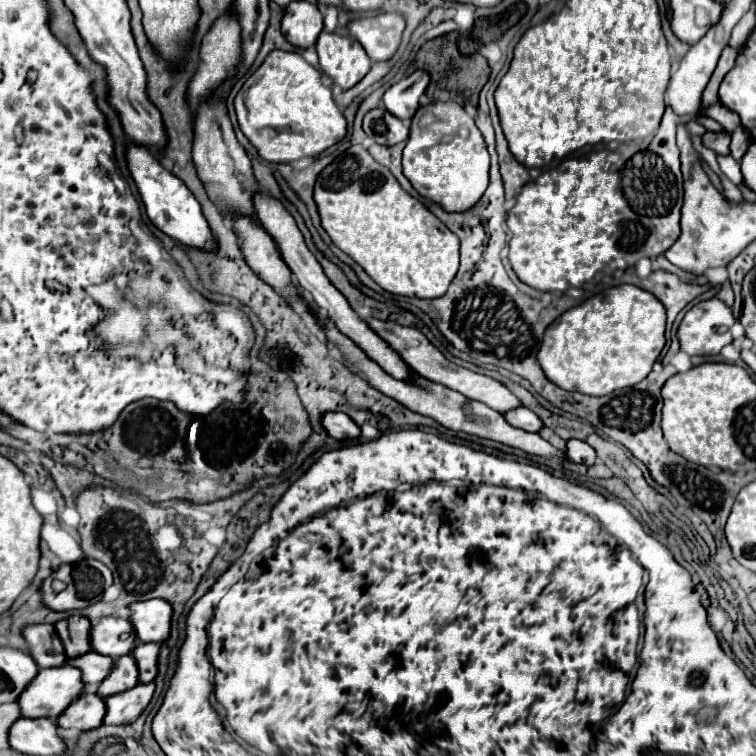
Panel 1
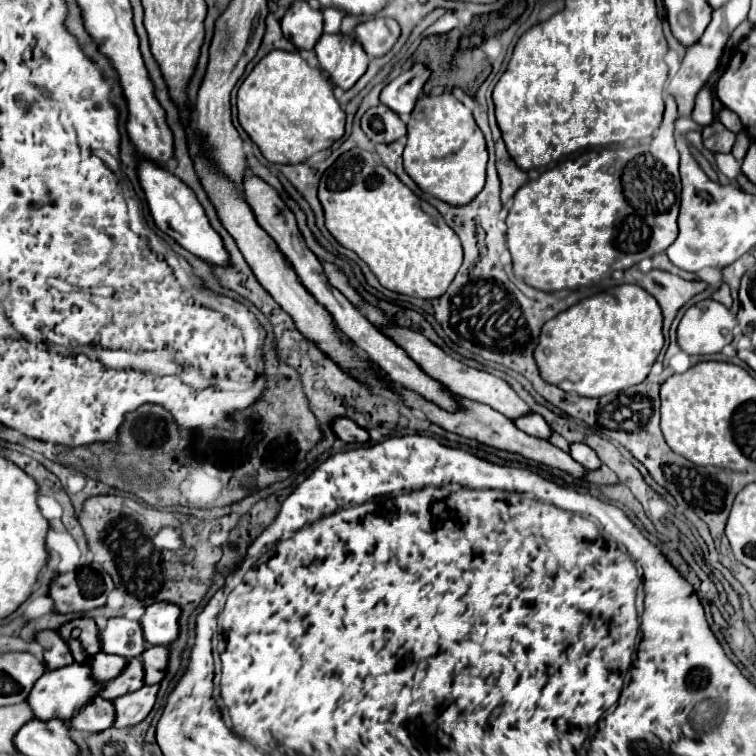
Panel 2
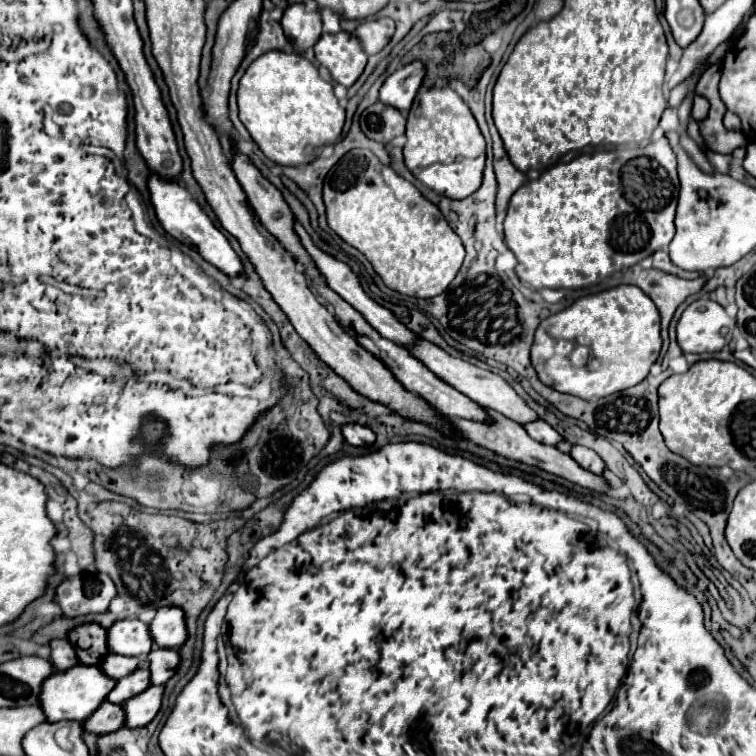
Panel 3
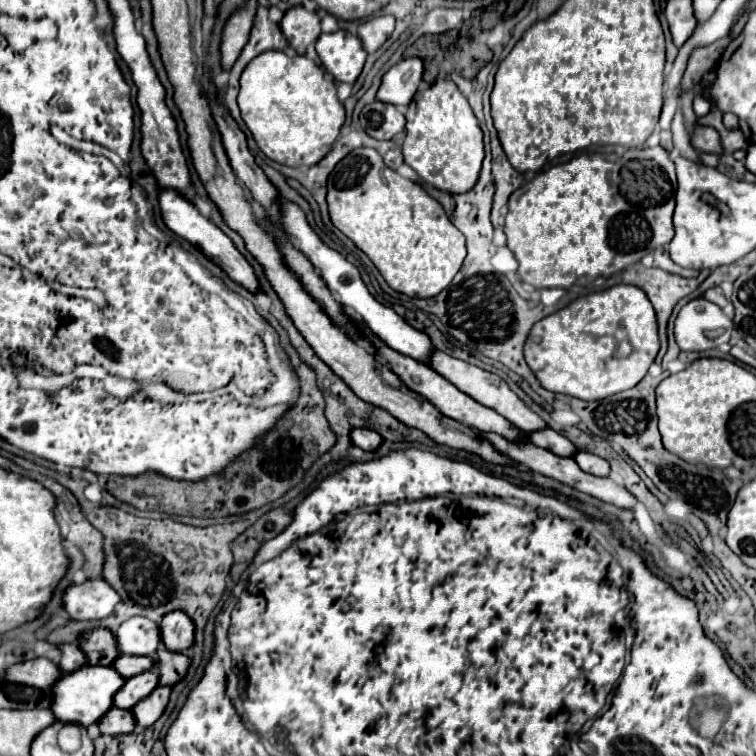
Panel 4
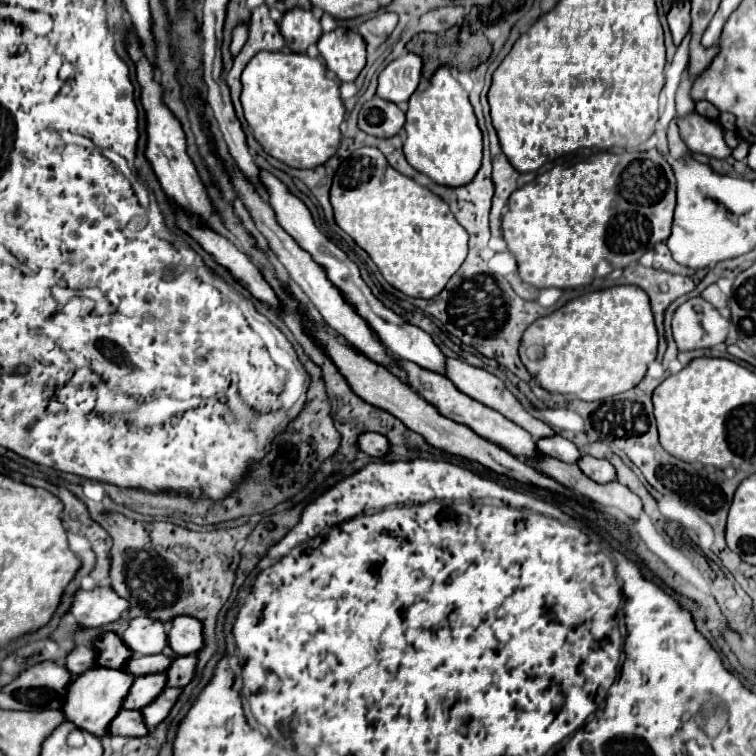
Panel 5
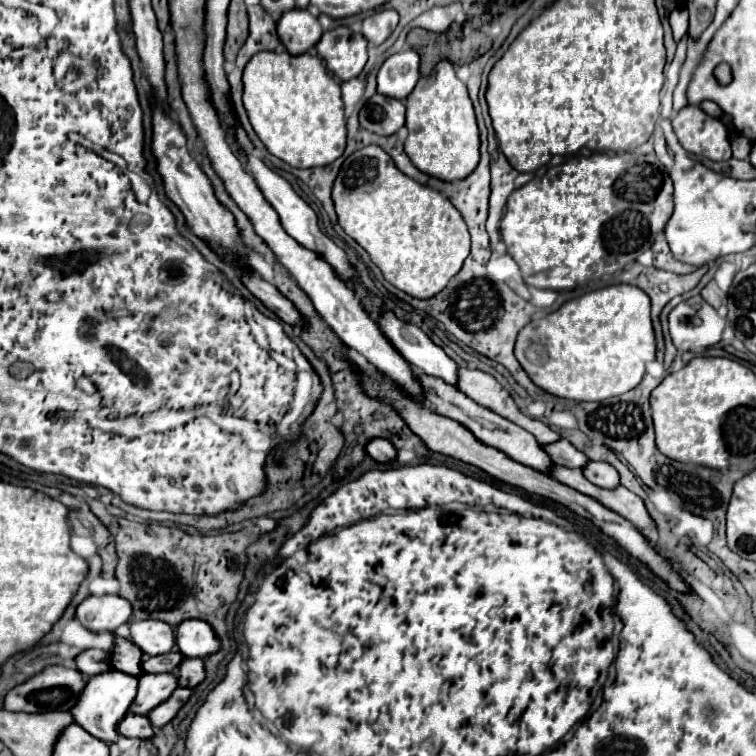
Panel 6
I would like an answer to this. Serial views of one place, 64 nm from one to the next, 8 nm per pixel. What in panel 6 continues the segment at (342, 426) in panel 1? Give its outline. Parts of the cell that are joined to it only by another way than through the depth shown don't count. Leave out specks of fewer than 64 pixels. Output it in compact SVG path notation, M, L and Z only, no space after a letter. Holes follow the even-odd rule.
M372 440L372 442L368 442L366 452L368 452L368 456L372 456L380 464L388 464L388 462L396 460L396 448L388 440Z

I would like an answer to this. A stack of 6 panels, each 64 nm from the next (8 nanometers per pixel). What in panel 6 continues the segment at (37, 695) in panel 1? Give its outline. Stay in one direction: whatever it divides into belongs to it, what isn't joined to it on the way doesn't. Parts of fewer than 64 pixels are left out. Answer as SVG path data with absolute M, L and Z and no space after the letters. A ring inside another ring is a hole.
M114 670L114 672L104 672L104 676L88 678L88 688L84 690L84 696L80 696L80 704L76 704L76 708L72 708L72 714L76 714L76 724L80 724L92 736L96 736L104 742L118 742L118 738L120 738L118 724L130 712L136 692L138 692L138 678L124 676L124 672Z

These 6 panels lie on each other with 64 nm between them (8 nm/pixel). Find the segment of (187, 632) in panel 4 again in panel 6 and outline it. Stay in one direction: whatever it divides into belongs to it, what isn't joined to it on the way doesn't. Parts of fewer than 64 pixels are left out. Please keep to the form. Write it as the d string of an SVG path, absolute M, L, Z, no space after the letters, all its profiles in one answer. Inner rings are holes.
M184 620L176 628L176 646L186 658L206 658L222 648L214 628L204 620Z

